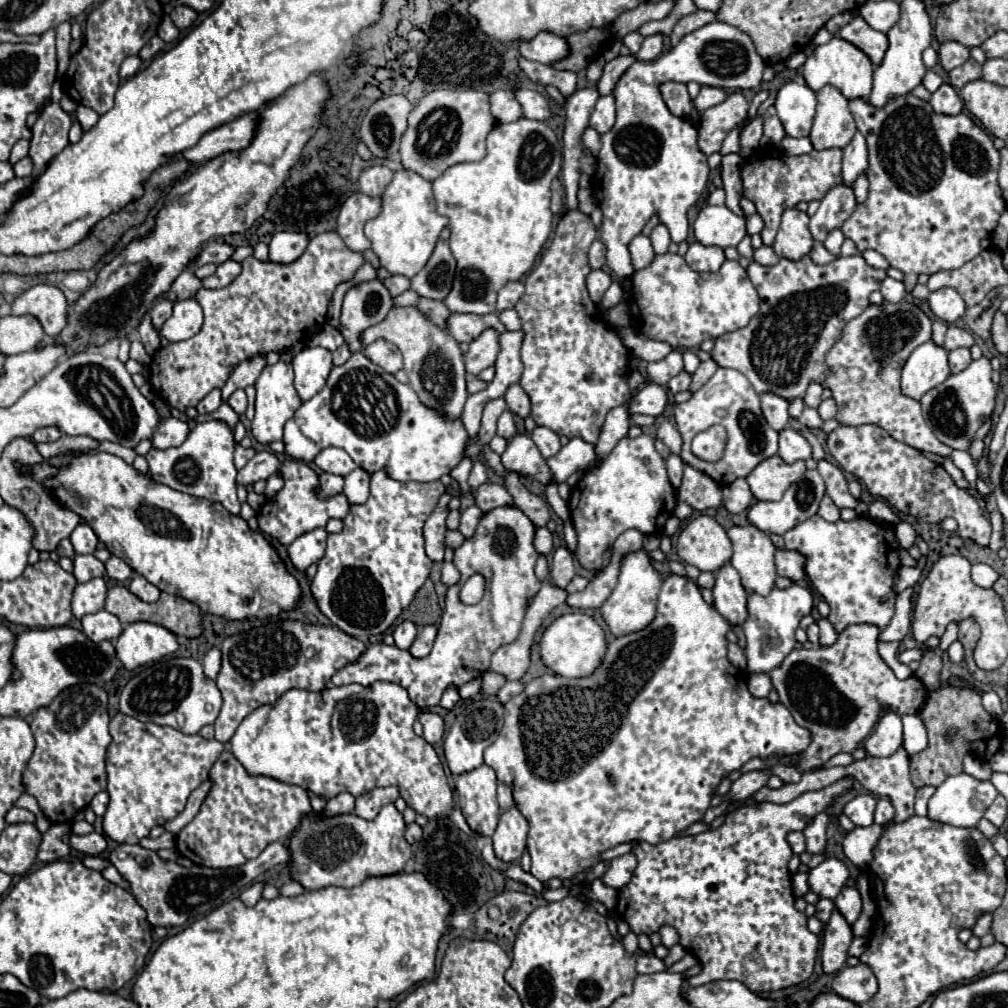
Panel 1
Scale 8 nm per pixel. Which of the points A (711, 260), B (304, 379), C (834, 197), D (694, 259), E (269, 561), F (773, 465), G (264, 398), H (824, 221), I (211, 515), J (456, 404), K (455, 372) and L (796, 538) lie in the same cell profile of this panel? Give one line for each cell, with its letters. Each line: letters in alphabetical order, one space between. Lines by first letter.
A D
B
C H
E I
F
G
J K
L

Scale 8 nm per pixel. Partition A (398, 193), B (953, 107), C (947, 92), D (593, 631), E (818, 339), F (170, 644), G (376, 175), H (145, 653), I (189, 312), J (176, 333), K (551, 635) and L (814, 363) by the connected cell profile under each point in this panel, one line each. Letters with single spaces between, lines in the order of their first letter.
A
B C
D K
E L
F H
G
I J

